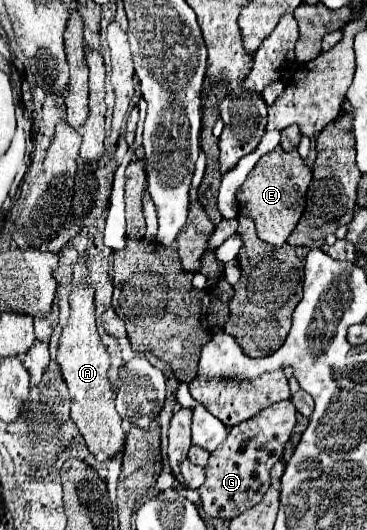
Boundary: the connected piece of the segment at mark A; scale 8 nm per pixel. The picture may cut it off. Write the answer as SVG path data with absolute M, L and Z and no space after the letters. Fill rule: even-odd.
M90 284L74 286L70 296L70 318L62 330L56 362L60 366L60 374L68 386L70 394L70 418L76 424L78 432L86 440L90 454L104 462L108 458L118 456L124 450L126 436L122 430L122 418L114 408L116 388L108 380L110 356L102 346L102 340L96 332L96 316L94 316L94 288Z

